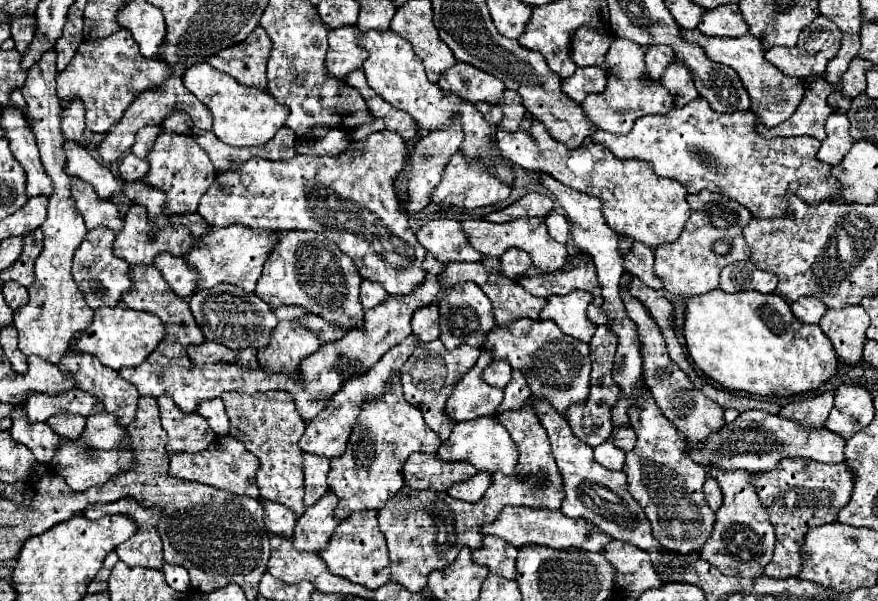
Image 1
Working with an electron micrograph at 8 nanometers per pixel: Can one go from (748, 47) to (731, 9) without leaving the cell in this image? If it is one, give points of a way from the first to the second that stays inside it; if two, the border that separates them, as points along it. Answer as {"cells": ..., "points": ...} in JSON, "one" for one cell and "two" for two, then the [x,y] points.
{"cells":"two","points":[[697,29],[699,29],[703,34],[712,37],[736,38],[745,36],[745,34],[748,33]]}

